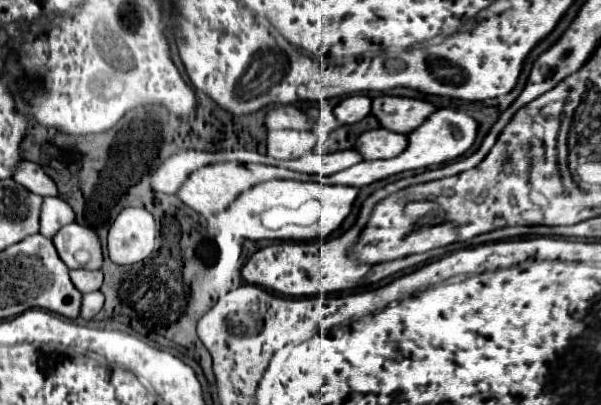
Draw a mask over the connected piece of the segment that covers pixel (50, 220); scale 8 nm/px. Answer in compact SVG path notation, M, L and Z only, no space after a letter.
M47 196L43 198L43 206L41 206L41 218L39 218L39 232L47 238L53 238L55 232L65 226L71 224L75 220L75 214L71 210L71 206L57 198L57 196Z

